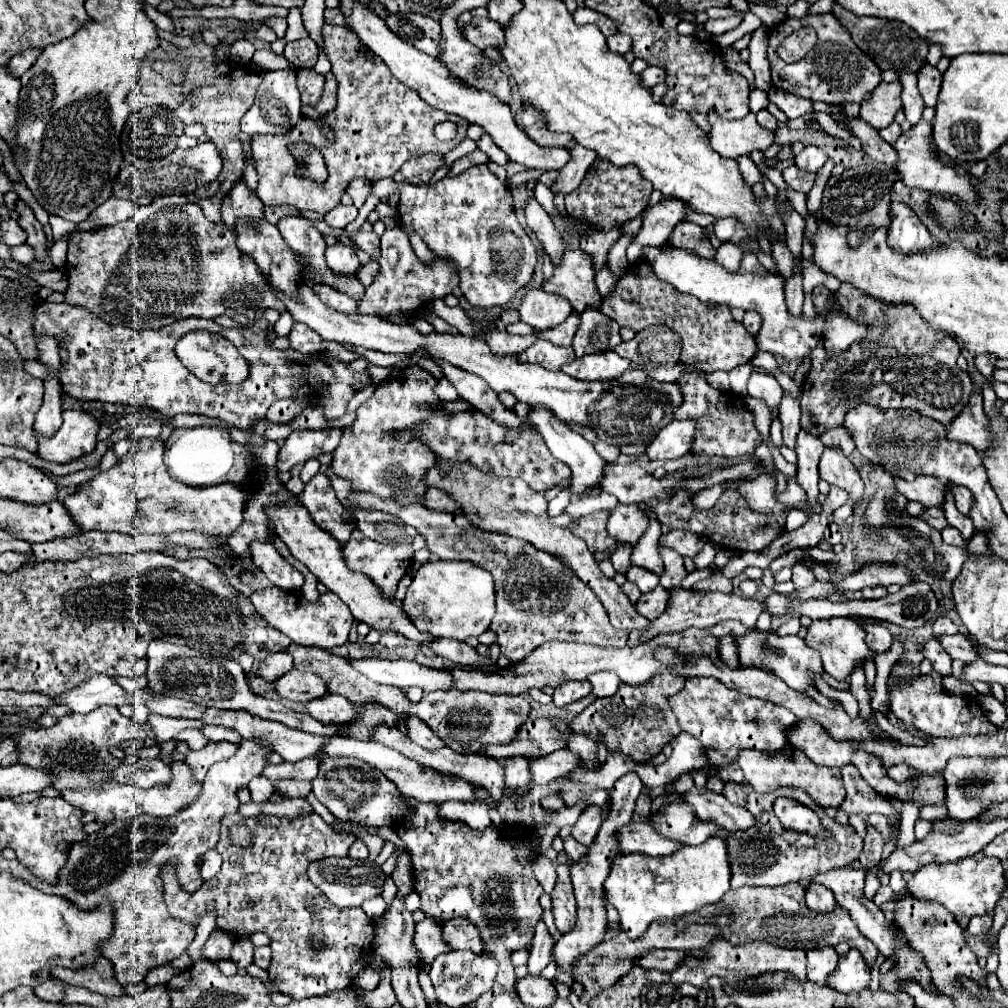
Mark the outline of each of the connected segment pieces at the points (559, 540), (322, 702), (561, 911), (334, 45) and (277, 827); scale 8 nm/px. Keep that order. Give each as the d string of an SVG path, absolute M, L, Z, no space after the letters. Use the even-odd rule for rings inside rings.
M438 462L436 466L432 466L426 472L424 482L428 486L438 486L440 490L448 492L448 496L460 504L460 512L464 514L464 518L468 522L472 522L476 528L480 528L482 532L518 536L518 538L524 538L530 544L534 544L538 550L556 554L562 560L566 560L568 566L572 566L572 570L576 572L576 576L584 584L588 584L594 590L594 594L600 598L602 606L608 612L610 624L616 630L626 630L626 632L632 632L634 628L646 630L646 626L650 624L650 622L640 622L644 618L636 612L636 608L628 600L628 596L620 590L620 586L612 578L606 578L602 574L598 562L594 560L594 554L588 550L584 540L576 538L568 528L554 526L548 520L544 496L538 492L532 492L532 488L528 488L528 484L524 484L524 480L496 480L496 476L484 476L482 472L476 472L476 468L472 468L470 464Z
M324 694L320 698L308 700L308 704L304 702L304 708L308 716L316 718L322 724L344 724L356 716L352 702L336 694Z
M566 864L558 868L558 880L552 890L552 912L558 932L570 932L572 924L576 922L576 898L570 880L570 870Z
M324 24L322 52L328 56L332 74L338 80L336 108L318 120L304 116L288 134L252 136L252 160L258 174L256 194L266 206L292 204L298 210L326 214L340 202L342 194L354 178L378 182L382 178L394 176L406 160L424 154L446 154L466 138L466 130L470 126L466 120L424 102L420 96L416 96L416 92L412 92L393 76L380 56L366 56L362 48L362 40L358 40L358 36L348 26ZM443 121L458 124L458 134L450 142L440 142L434 138L434 126ZM322 126L332 128L336 138L332 144L324 138ZM294 142L306 142L320 150L328 168L328 180L316 182L298 176L300 164L288 149Z
M232 814L224 818L220 830L218 852L224 860L222 870L216 878L206 880L200 890L188 896L172 880L172 872L164 872L164 898L172 916L194 926L196 916L206 906L216 910L216 926L234 936L246 936L250 932L268 934L272 946L272 964L268 970L270 978L282 980L284 986L278 986L278 990L294 996L296 1000L326 996L328 992L348 988L354 976L370 964L374 922L362 908L338 910L338 942L326 944L320 932L328 930L326 924L332 922L332 914L328 908L320 910L322 906L316 906L318 900L328 900L308 880L306 868L310 860L346 856L348 848L356 840L354 834L334 832L318 814L300 816L294 820L264 814L254 818ZM234 824L242 824L250 830L250 846L232 844L228 830Z

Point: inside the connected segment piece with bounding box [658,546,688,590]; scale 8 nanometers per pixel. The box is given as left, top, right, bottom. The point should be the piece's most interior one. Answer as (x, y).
(674, 572)

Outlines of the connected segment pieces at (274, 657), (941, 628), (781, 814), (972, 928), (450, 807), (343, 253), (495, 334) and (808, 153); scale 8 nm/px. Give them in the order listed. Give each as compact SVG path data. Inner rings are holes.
M286 651L268 654L258 668L258 674L266 680L272 682L276 676L284 674L286 670L293 669L293 658Z
M948 616L938 618L932 628L934 628L934 636L936 636L936 638L940 638L940 636L944 636L944 634L956 634L956 632L958 632L958 626L956 626Z
M776 798L774 800L774 812L778 816L778 820L782 822L782 826L786 830L794 830L794 832L806 832L810 836L820 836L820 838L828 838L832 836L832 832L828 832L818 814L814 810L810 810L808 806L790 800L790 798Z
M985 914L984 916L973 916L969 923L967 930L971 935L980 935L987 931L989 924L992 926L993 914Z
M448 800L448 802L440 802L436 806L438 806L438 816L440 818L460 820L460 822L468 824L474 830L484 830L492 824L490 818L488 818L490 804L484 802L484 800L476 800L476 802Z
M336 242L326 248L326 262L338 274L354 274L360 264L354 250L342 242Z
M490 328L486 332L486 342L494 354L506 356L506 354L520 354L524 352L532 342L536 340L534 334L530 336L514 336L508 332L500 332L496 328Z
M806 146L806 148L794 158L796 166L798 166L800 170L806 170L806 172L818 172L818 170L824 166L826 160L828 160L828 156L826 156L820 148L816 148L816 146Z

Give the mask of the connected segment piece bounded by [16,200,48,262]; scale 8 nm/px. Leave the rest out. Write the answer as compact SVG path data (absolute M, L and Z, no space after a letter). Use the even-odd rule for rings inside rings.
M18 200L16 210L20 212L20 220L18 220L18 222L20 222L22 230L26 232L26 244L34 248L36 260L38 260L38 262L44 262L44 260L46 260L48 246L46 246L46 234L44 234L44 230L42 230L42 224L34 218L34 212L32 212L22 200Z

